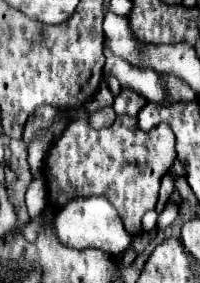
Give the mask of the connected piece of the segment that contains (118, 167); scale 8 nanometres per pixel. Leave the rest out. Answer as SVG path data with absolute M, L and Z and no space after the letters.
M80 110L46 158L44 176L48 180L50 206L58 210L78 196L104 196L118 210L124 228L136 234L142 216L154 210L161 178L172 168L174 160L174 134L166 124L144 132L138 128L136 118L118 116L110 128L94 130L86 122L86 112Z

